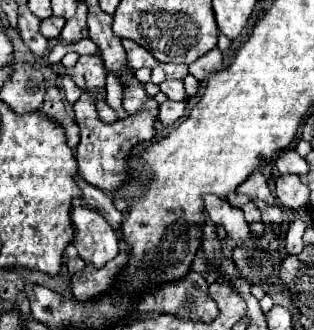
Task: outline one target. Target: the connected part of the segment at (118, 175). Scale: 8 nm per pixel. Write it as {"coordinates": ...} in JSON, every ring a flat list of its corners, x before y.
{"coordinates":[[84,91,82,97,74,103,74,115,76,123,80,127,80,143,76,147,76,161,78,161,78,173,84,181,90,185,102,189,102,191,114,191,122,185,122,181,128,177,126,171,126,157,130,149,136,143,150,141,156,131,154,131,154,121,158,117,158,103,154,97,148,95,146,107,140,113,128,115,124,119,118,119,114,123,104,123,98,117,96,109,96,93,94,91]]}

